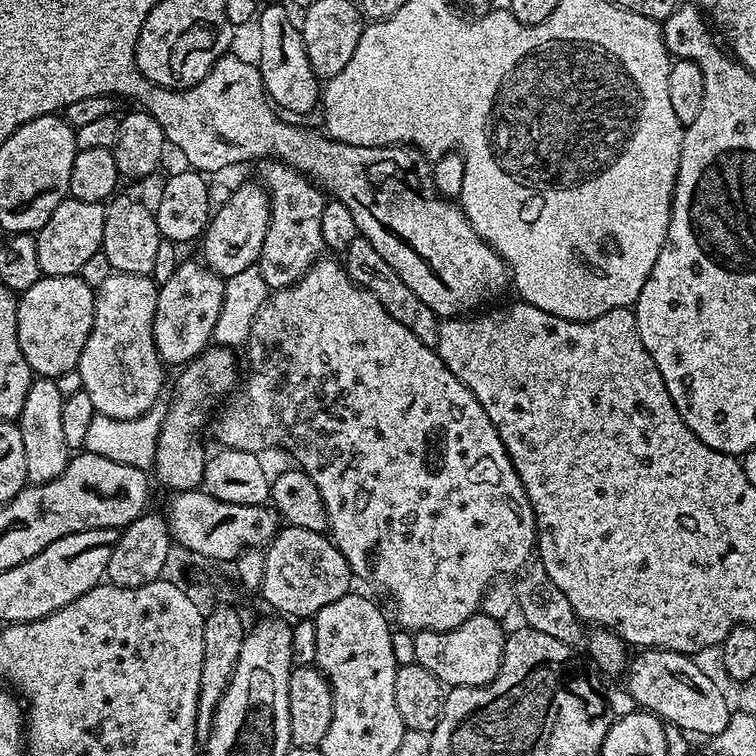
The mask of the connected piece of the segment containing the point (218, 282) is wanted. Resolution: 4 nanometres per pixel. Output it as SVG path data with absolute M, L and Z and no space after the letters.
M188 260L185 264L178 265L173 270L172 277L165 284L161 283L159 285L159 304L156 307L155 322L156 348L160 351L160 359L168 366L172 366L172 364L183 366L209 347L210 341L213 339L212 331L222 310L225 277L220 276L207 263L199 263L195 264L194 261Z

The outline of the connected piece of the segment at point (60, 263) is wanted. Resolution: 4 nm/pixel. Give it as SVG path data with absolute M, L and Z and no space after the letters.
M67 198L54 209L49 221L35 233L38 264L45 276L79 276L94 254L102 251L108 213L104 204Z

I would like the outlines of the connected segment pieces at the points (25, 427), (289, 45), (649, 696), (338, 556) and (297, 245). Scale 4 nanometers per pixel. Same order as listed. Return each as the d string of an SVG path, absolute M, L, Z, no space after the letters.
M33 379L24 409L18 417L22 430L22 442L26 442L26 464L28 478L32 484L45 484L48 480L57 480L70 461L68 435L64 429L65 399L62 390L58 390L55 379Z
M272 4L268 9L261 11L258 16L258 23L262 30L262 58L258 65L260 71L259 79L268 93L269 100L277 109L288 112L312 112L316 103L322 100L322 80L308 57L308 50L304 45L304 33L301 25L292 21L292 16L280 4Z
M643 649L638 654L629 661L626 689L641 709L656 713L662 720L690 734L696 732L702 736L717 738L726 729L733 714L726 694L721 686L693 661L695 659L691 655L672 649Z
M291 526L281 527L275 539L267 545L264 565L264 600L270 607L280 611L277 613L288 618L315 617L322 606L330 606L330 602L338 602L338 598L353 591L354 573L348 560L323 532Z
M279 158L265 159L259 168L259 179L268 189L268 197L272 202L272 218L258 267L266 278L269 289L289 288L321 259L323 252L320 251L325 251L322 214L326 196L319 184Z

